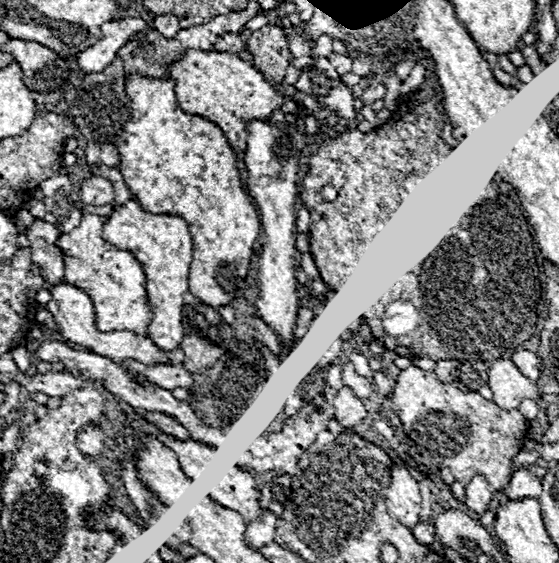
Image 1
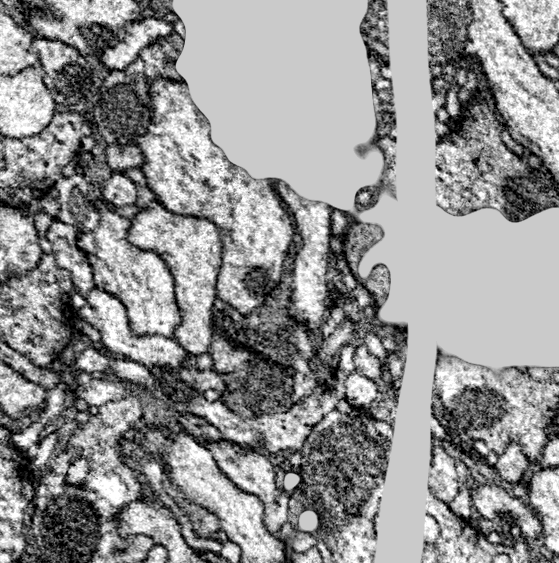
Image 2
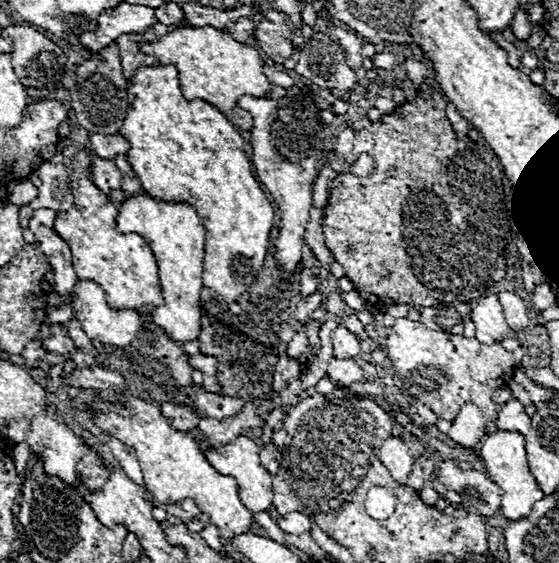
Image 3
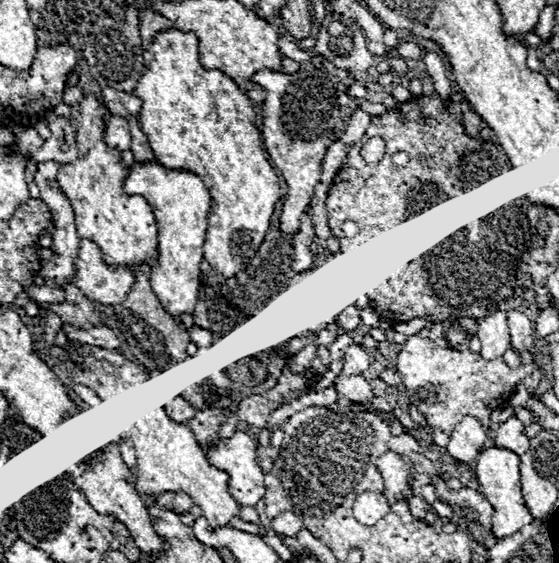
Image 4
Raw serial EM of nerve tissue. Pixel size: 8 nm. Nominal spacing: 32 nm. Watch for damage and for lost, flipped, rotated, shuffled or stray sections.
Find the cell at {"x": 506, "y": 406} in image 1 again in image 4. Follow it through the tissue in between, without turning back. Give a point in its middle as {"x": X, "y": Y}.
{"x": 494, "y": 333}

